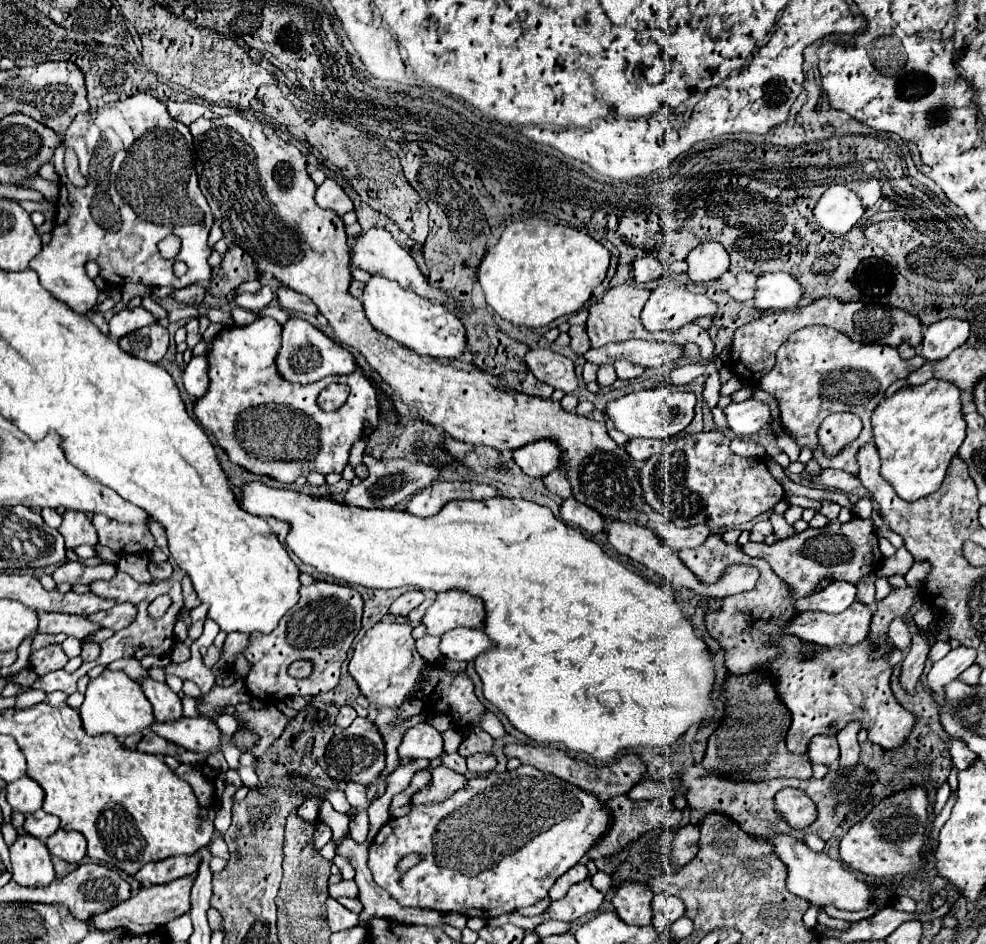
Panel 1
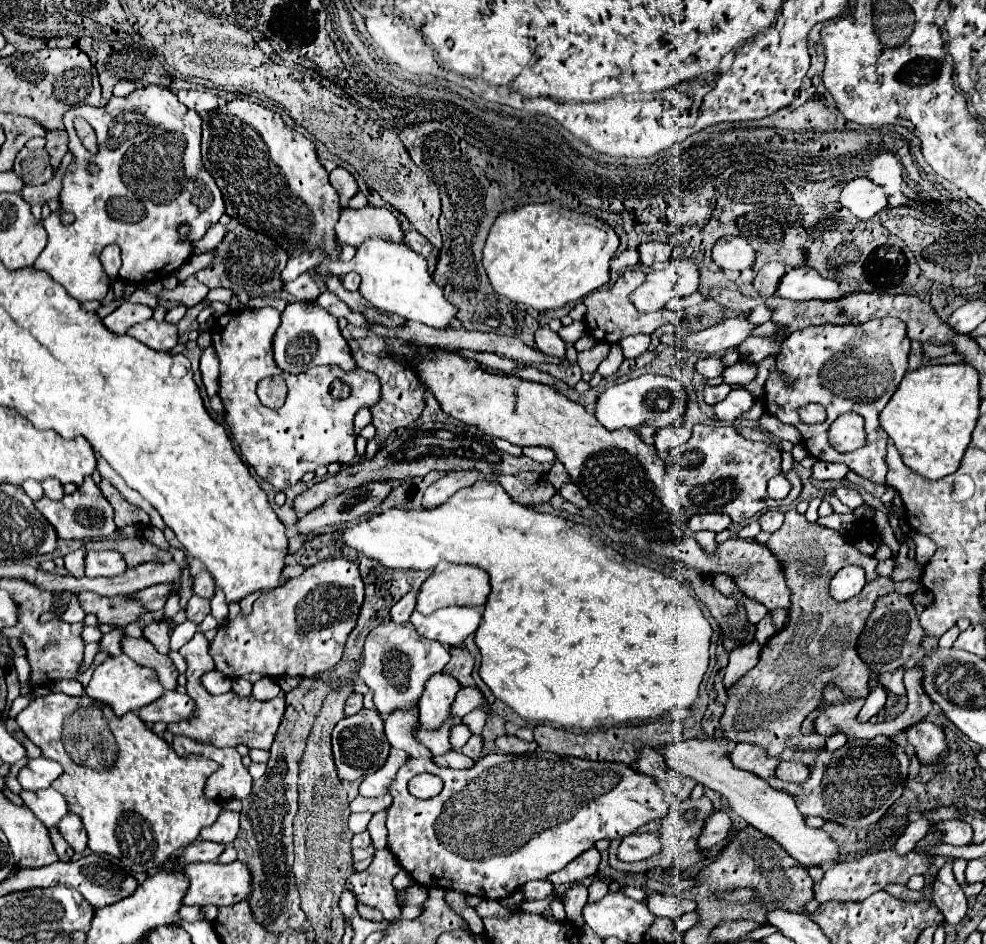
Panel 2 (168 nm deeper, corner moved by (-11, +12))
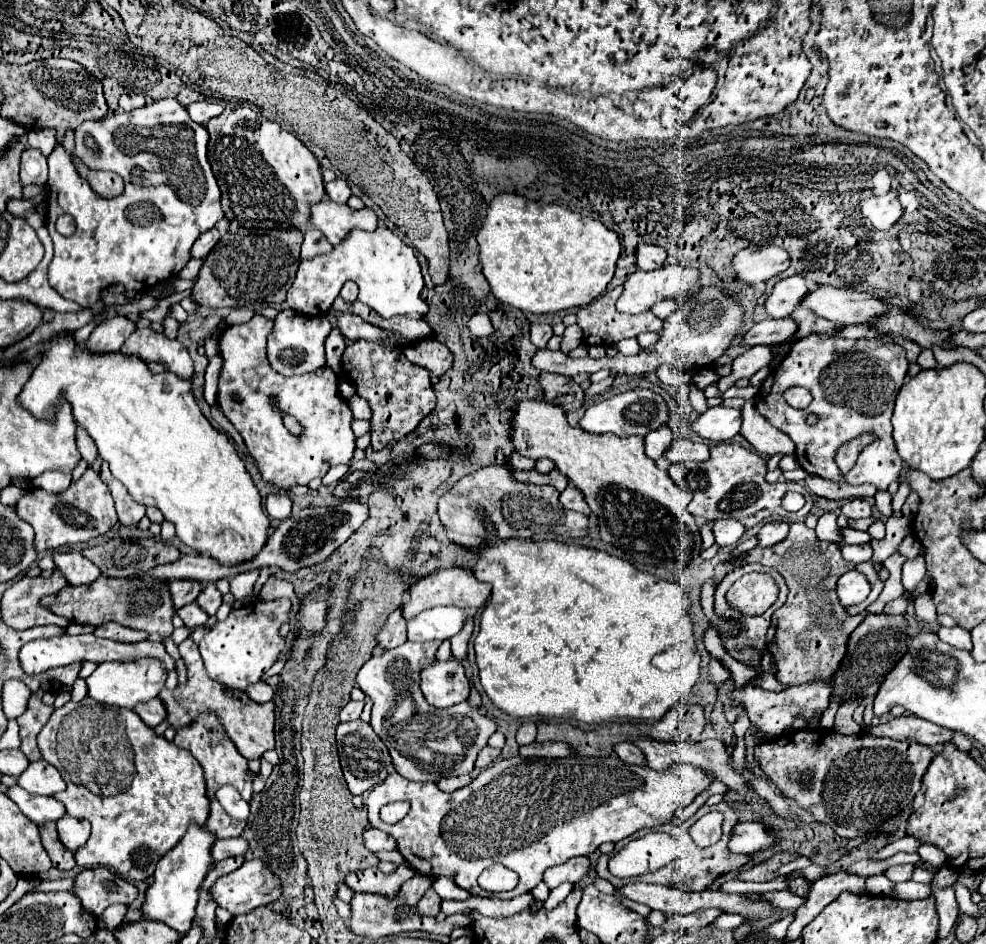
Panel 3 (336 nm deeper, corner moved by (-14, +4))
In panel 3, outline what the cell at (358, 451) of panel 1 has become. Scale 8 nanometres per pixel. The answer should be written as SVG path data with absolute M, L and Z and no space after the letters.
M353 396L353 398L349 400L349 408L351 408L351 412L353 412L355 418L359 418L359 420L371 420L369 402L363 400L361 396Z

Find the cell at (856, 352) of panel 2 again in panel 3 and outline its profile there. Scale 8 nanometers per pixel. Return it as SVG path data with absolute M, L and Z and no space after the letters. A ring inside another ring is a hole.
M811 334L795 340L783 362L771 370L757 392L755 408L775 428L789 434L789 438L797 444L797 462L809 474L825 476L827 480L845 478L855 486L867 482L877 490L887 490L903 468L903 460L891 440L891 414L907 370L909 362L905 358L905 348L895 344L891 336L845 340L837 336ZM789 386L805 386L811 392L813 402L805 410L791 408L783 400L783 390ZM811 412L819 414L819 422L815 426L805 424L805 418ZM861 434L873 434L875 440L861 450L851 472L843 476L835 462L835 454L843 444L859 438Z

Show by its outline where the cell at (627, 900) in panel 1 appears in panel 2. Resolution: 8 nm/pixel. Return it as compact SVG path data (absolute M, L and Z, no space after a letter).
M650 892L646 898L646 904L654 916L670 918L670 920L676 920L682 914L696 910L694 900L686 900L676 894L660 894L660 892Z

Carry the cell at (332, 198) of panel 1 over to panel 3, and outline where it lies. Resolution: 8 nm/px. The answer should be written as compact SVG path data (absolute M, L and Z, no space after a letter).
M335 178L333 182L325 184L325 192L327 192L329 198L331 198L333 202L337 202L337 204L345 204L345 202L351 198L351 188L349 188L347 182L341 180L341 178Z

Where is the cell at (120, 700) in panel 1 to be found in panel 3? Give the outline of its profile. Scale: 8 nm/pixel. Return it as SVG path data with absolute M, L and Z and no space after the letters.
M135 660L135 662L103 662L97 666L97 670L87 678L89 696L101 704L119 706L133 710L137 704L149 702L159 696L163 690L163 680L159 684L149 684L145 674L149 670L149 660Z

